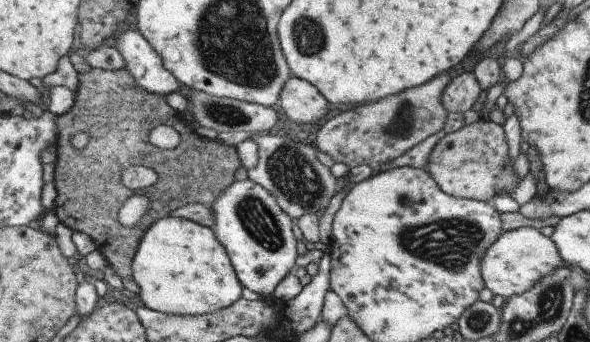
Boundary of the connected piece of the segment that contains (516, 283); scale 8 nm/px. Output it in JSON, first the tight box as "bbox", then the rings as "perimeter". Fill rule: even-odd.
{"bbox":[481,227,565,300],"perimeter":[[[532,227],[502,231],[502,235],[490,245],[490,249],[486,249],[485,256],[481,259],[486,289],[490,289],[494,295],[500,295],[504,300],[513,295],[522,295],[536,281],[565,265],[552,240]]]}

